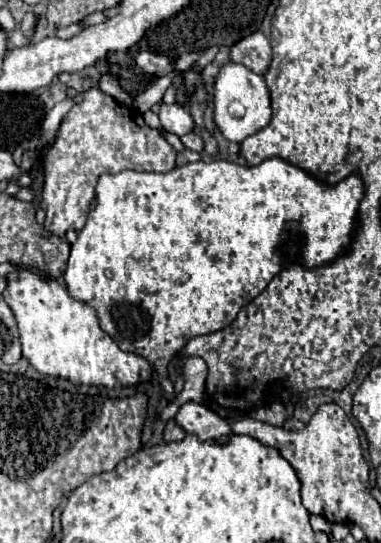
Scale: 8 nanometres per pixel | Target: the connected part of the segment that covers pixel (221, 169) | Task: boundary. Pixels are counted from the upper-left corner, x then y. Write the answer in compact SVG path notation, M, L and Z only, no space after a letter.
M269 158L257 166L243 166L243 164L235 164L229 160L199 160L193 164L177 166L165 174L135 172L135 170L123 170L119 174L103 174L97 182L95 204L91 204L91 208L89 208L87 222L85 222L83 230L79 232L77 242L71 246L71 256L69 256L67 270L65 270L63 278L65 278L69 294L75 300L85 302L97 310L101 330L105 330L123 352L133 352L137 356L143 356L145 360L149 360L155 366L155 370L159 372L159 380L161 380L161 388L163 388L165 396L173 398L175 390L173 390L173 384L169 384L167 364L185 348L185 344L195 336L211 334L211 332L217 332L217 330L229 326L235 320L237 312L265 290L265 286L271 282L271 278L275 274L279 274L283 270L283 264L287 262L287 256L281 252L281 246L285 246L287 240L303 240L303 242L299 242L297 262L303 264L305 268L317 268L317 266L329 264L335 258L339 258L341 254L345 254L353 242L353 234L357 228L357 210L359 210L363 196L365 196L365 186L357 172L343 178L341 182L329 186L329 184L313 178L305 170L285 162L283 158Z

